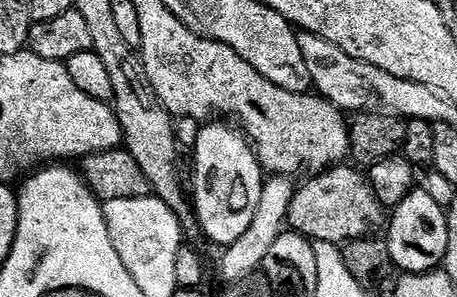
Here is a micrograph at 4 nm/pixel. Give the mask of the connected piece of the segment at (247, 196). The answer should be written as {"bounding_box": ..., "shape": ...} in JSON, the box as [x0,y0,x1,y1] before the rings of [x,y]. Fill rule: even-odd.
{"bounding_box":[190,123,266,246],"shape":[[[205,123],[201,127],[204,129],[196,136],[196,177],[192,180],[192,188],[190,184],[190,196],[194,201],[199,231],[204,231],[205,238],[213,240],[214,243],[220,244],[219,246],[227,246],[238,242],[238,238],[242,238],[242,234],[246,234],[246,230],[250,230],[250,222],[254,222],[258,202],[262,199],[266,173],[260,167],[255,147],[243,131],[237,130],[231,123],[229,123],[230,125],[216,123]]]}

